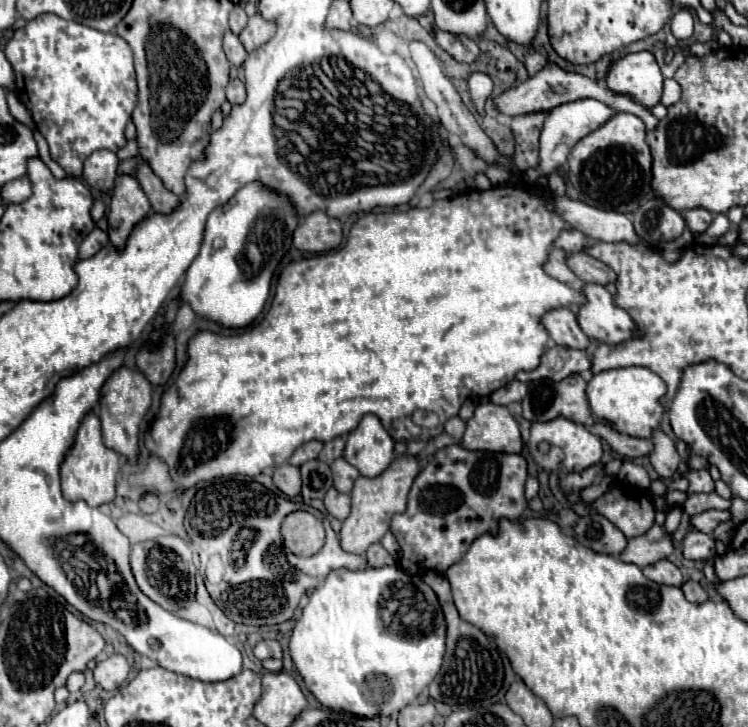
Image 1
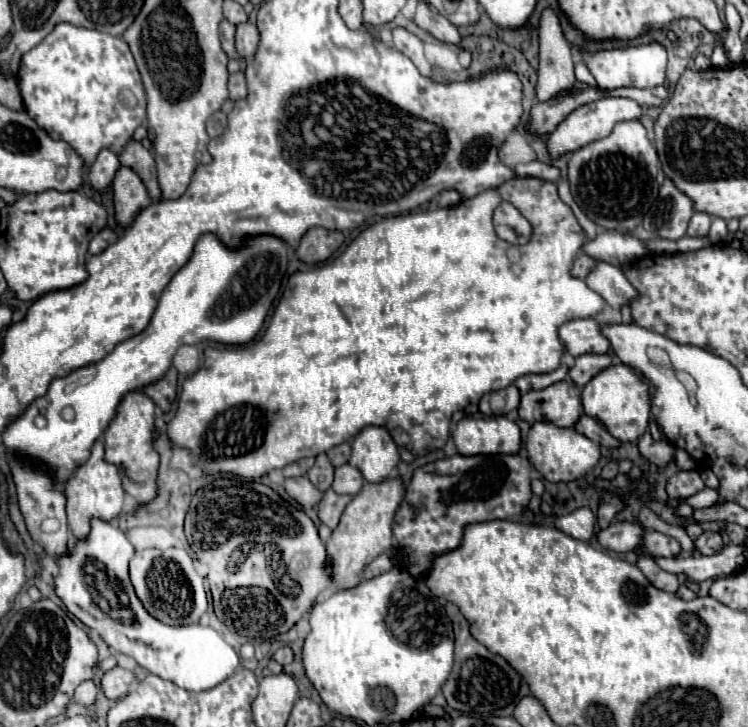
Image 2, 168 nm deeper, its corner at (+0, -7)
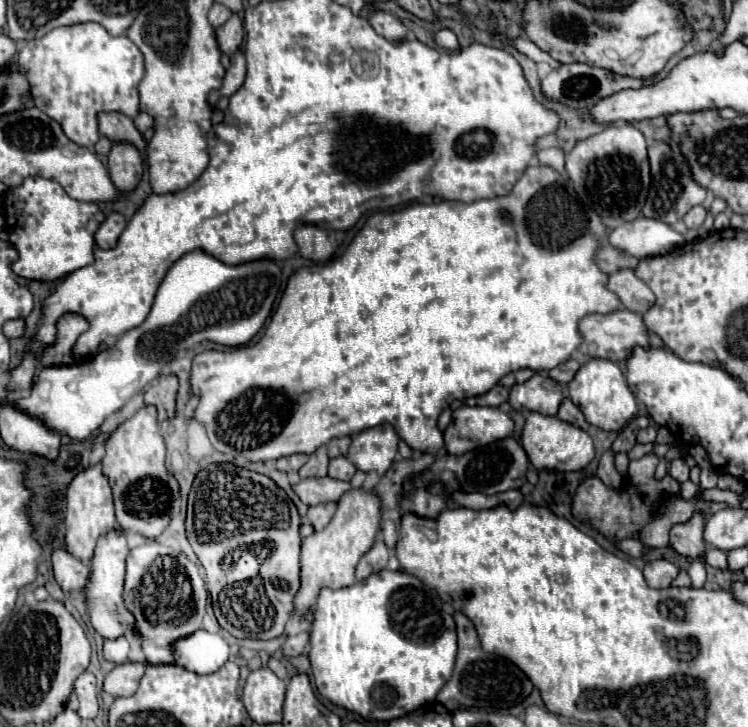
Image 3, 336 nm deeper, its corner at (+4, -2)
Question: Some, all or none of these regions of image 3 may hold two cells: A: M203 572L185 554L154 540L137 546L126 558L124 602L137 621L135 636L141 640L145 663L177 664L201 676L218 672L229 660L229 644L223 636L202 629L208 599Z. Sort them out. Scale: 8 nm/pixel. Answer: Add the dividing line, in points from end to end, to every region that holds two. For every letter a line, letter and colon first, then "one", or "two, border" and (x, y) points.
A: two, border (201, 629), (180, 636), (171, 643), (174, 663)

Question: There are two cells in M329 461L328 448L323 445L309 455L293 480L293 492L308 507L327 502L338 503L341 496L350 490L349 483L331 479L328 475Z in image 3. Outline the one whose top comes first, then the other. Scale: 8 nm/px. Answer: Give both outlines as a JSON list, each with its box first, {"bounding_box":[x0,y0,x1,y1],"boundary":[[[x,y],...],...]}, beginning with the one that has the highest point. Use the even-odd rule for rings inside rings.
[{"bounding_box":[297,445,328,479],"boundary":[[[326,445],[319,447],[313,454],[309,455],[307,462],[300,468],[297,478],[304,479],[310,477],[328,476],[328,448]]]},{"bounding_box":[292,477,350,506],"boundary":[[[331,477],[295,478],[292,484],[293,492],[306,506],[317,506],[327,502],[338,503],[341,496],[350,490],[350,484],[334,480]]]}]

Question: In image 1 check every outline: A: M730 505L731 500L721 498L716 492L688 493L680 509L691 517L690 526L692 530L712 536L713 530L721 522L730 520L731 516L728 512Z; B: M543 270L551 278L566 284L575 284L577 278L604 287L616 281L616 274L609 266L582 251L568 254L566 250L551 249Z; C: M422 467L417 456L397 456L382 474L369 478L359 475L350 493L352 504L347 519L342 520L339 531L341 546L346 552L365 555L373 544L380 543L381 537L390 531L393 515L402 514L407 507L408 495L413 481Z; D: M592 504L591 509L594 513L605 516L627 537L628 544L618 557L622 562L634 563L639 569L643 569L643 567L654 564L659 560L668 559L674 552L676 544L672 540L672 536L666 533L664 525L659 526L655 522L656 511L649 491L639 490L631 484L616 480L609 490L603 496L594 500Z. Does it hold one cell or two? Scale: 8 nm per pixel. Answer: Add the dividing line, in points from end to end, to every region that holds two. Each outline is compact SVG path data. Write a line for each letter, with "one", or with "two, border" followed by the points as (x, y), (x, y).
A: two, border (727, 510), (710, 508), (690, 516)
B: two, border (569, 254), (565, 258), (565, 263), (577, 277)
C: one
D: two, border (655, 522), (645, 533), (628, 539)

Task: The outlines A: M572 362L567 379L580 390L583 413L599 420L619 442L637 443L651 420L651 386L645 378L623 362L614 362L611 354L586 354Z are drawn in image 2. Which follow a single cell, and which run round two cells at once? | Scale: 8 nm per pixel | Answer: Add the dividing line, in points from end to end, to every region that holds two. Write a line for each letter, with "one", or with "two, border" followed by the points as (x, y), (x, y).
A: two, border (614, 362), (600, 370), (581, 390)

